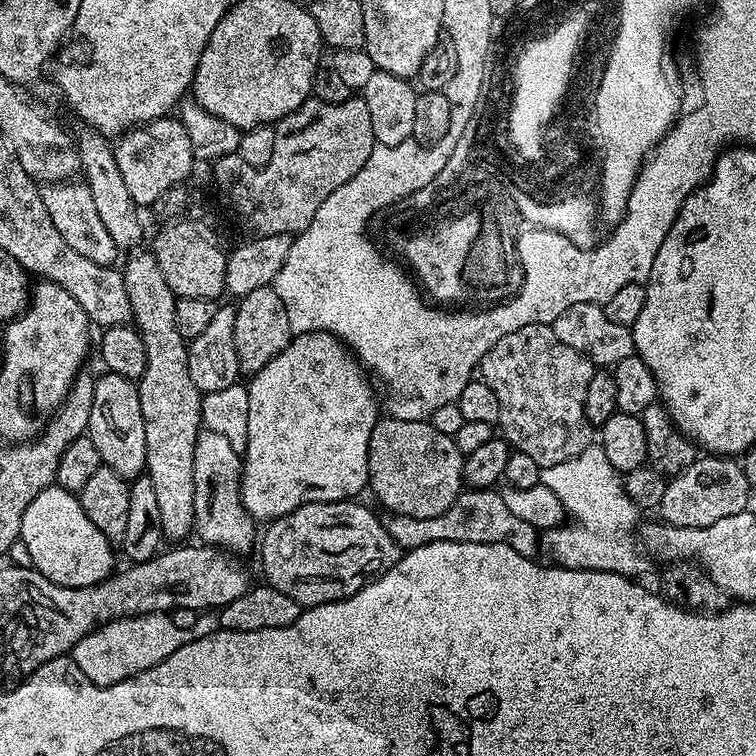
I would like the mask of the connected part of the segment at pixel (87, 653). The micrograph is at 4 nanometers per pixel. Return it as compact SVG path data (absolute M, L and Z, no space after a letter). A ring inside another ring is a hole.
M151 612L141 616L120 616L117 620L106 620L102 624L95 625L91 631L85 633L80 641L70 649L70 658L90 678L90 682L97 684L99 688L109 688L111 684L122 682L131 676L137 676L139 672L150 670L160 664L174 650L178 650L184 644L187 644L190 636L184 633L184 628L173 617L166 612Z

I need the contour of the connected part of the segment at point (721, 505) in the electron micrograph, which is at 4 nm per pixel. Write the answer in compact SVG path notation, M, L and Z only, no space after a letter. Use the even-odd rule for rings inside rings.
M704 454L685 472L679 472L667 481L658 505L659 519L675 528L714 526L714 522L730 518L730 514L745 511L749 507L748 495L750 489L746 482L746 474L735 459Z

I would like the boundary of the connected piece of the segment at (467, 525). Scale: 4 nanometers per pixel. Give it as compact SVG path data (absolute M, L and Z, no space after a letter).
M486 488L461 491L450 508L436 518L410 518L392 514L387 519L383 521L384 529L402 550L426 546L430 542L474 542L505 544L510 546L510 550L518 550L518 554L535 557L536 548L538 552L542 544L538 530L530 526L530 522L522 522L522 518L511 513L499 491Z

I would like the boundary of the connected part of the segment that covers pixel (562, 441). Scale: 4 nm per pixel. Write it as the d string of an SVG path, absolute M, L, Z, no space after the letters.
M531 324L530 326L522 326L518 330L514 330L510 334L506 334L503 338L492 347L483 360L480 361L478 369L479 375L488 383L490 390L494 390L494 395L498 397L498 410L500 411L499 431L502 430L503 439L507 440L509 445L515 451L522 454L530 454L530 458L534 458L534 462L538 462L541 468L549 468L558 462L566 462L566 458L572 458L578 454L582 454L582 450L586 450L590 446L591 438L594 436L593 425L589 424L588 419L584 417L584 402L586 400L586 386L590 386L590 378L594 371L594 365L583 352L571 349L565 343L560 342L555 337L554 330L547 324Z

